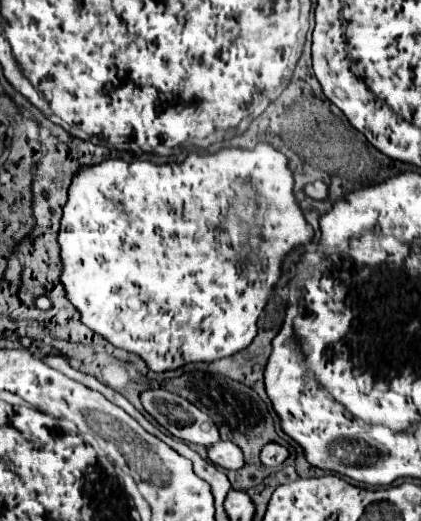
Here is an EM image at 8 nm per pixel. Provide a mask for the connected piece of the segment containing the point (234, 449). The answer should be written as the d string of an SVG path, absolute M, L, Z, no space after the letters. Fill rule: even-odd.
M219 441L209 447L209 459L223 469L241 469L245 465L243 451L231 441Z

